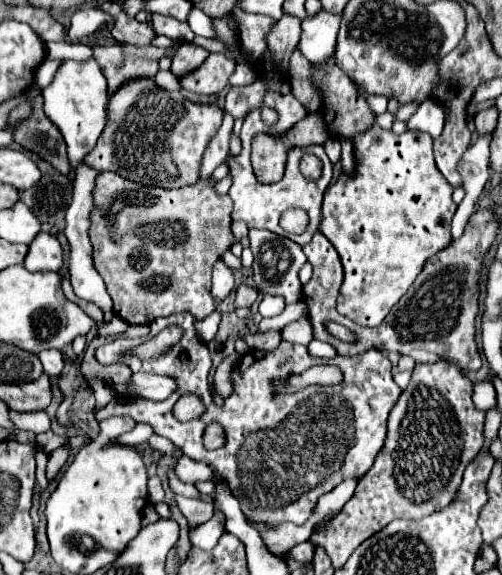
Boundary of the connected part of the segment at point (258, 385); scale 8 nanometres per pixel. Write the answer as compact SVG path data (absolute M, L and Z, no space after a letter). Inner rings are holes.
M179 312L179 314L171 314L167 318L159 318L151 324L151 334L147 338L153 338L157 333L157 327L161 326L177 326L183 330L181 340L173 346L173 350L155 360L155 362L143 362L137 360L133 356L123 356L125 350L137 346L139 342L143 342L143 338L115 338L111 342L107 342L105 346L97 348L95 352L96 359L103 365L109 365L114 362L127 364L133 373L136 372L171 372L171 376L179 376L179 392L175 392L175 396L169 396L169 400L163 402L137 402L137 400L115 400L111 404L107 404L99 414L97 420L109 418L109 416L131 416L137 422L147 422L153 426L155 434L169 438L181 452L185 452L185 456L193 458L193 460L203 460L205 464L209 464L211 468L215 468L225 482L231 486L233 496L239 500L243 514L247 518L253 520L261 520L261 522L269 522L269 524L279 524L279 522L293 522L293 524L303 524L307 522L307 518L311 516L315 502L321 494L331 492L335 486L339 486L343 480L347 478L363 478L373 462L375 456L379 454L383 442L385 442L385 434L387 434L387 416L391 412L391 408L395 406L401 388L393 382L391 376L391 362L389 358L379 352L379 350L371 350L371 352L361 352L357 356L335 356L335 360L327 360L327 358L315 358L309 354L307 346L301 344L291 344L291 342L281 342L275 350L271 352L261 352L261 350L251 350L247 352L241 362L239 362L239 370L233 372L233 394L225 400L223 406L217 406L211 396L209 396L209 386L207 386L207 374L209 374L209 352L207 348L197 340L195 336L195 328L193 328L193 316L189 312ZM315 364L335 364L341 368L343 372L343 382L337 386L309 386L303 392L295 392L295 394L285 394L285 392L277 392L273 386L273 380L287 380L291 374L301 374L307 368L315 366ZM183 392L191 392L195 396L199 396L205 404L205 412L191 420L191 422L179 422L171 408L173 404L183 396ZM209 422L219 422L225 430L225 444L219 450L205 450L201 436L203 430ZM265 422L265 484L263 484L263 424ZM243 446L243 464L239 466L237 460L237 452Z

